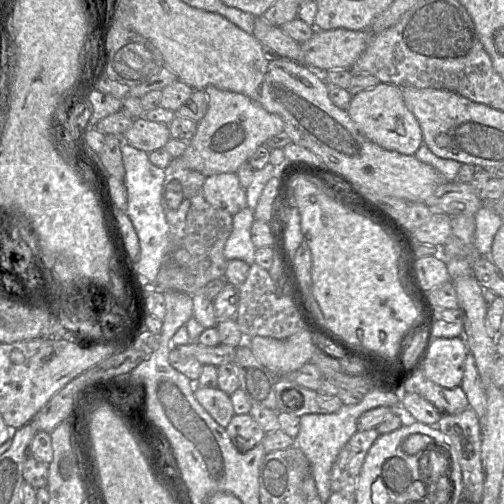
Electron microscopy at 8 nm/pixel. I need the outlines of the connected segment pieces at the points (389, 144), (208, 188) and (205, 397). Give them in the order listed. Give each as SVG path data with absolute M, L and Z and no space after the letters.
M378 83L352 96L347 110L358 130L370 141L383 149L404 155L414 155L423 144L423 135L418 120L406 107L402 88L389 83Z
M220 173L207 176L203 195L212 206L232 216L247 207L246 191L236 173Z
M194 384L194 396L220 426L228 426L235 415L230 395L219 388L205 388Z

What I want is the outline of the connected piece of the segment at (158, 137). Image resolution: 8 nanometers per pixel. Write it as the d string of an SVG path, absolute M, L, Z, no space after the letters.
M143 115L134 119L131 127L123 134L123 141L129 145L143 150L147 153L159 148L163 148L168 140L171 138L169 131L169 124L153 122L147 120Z

